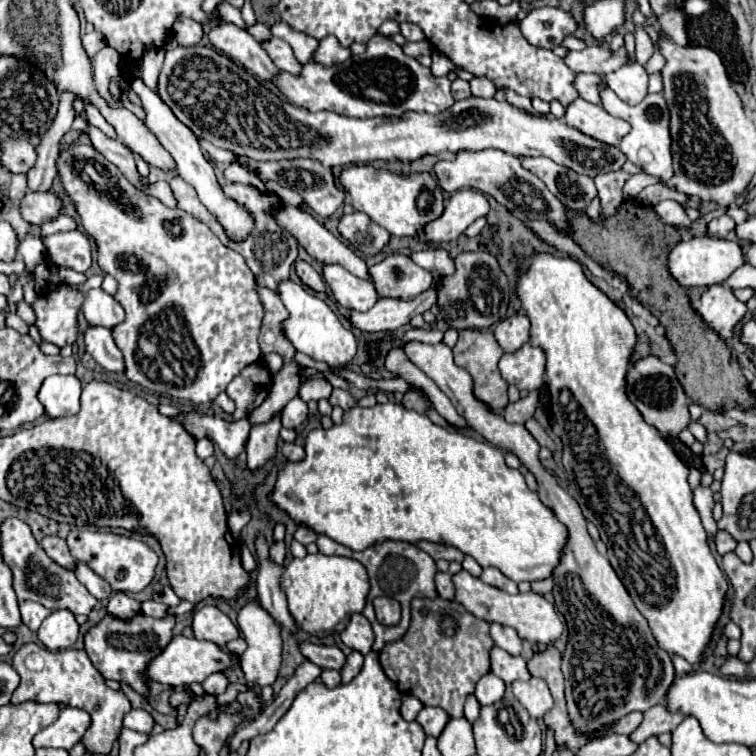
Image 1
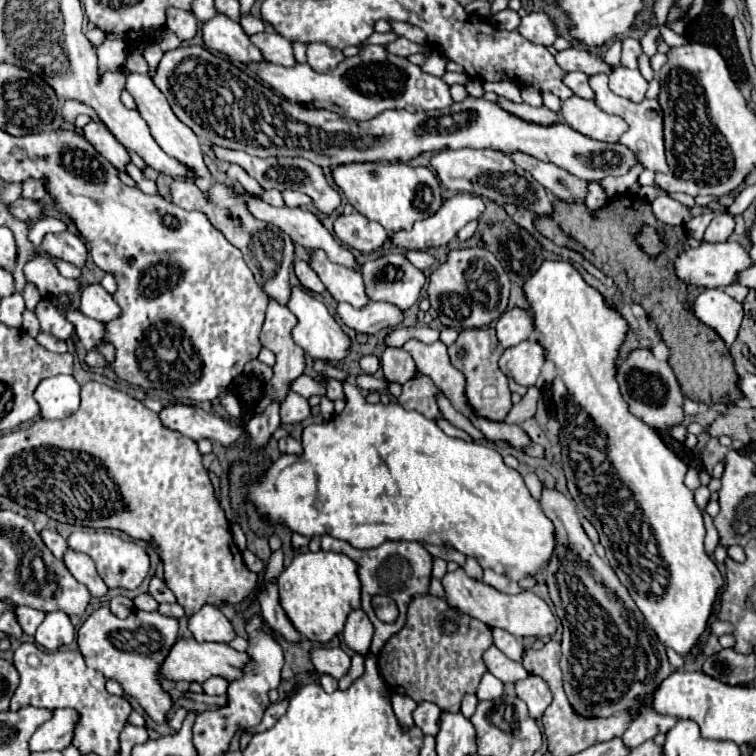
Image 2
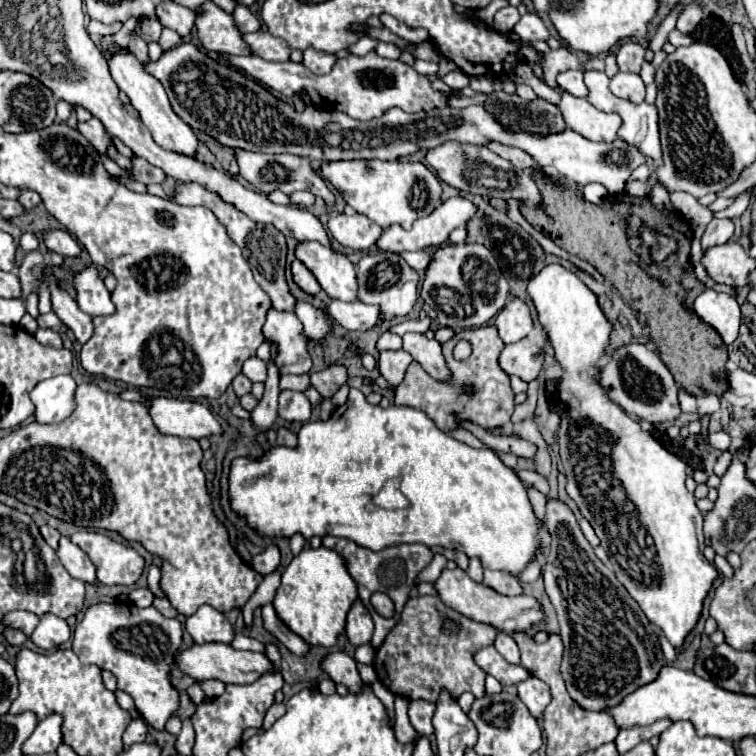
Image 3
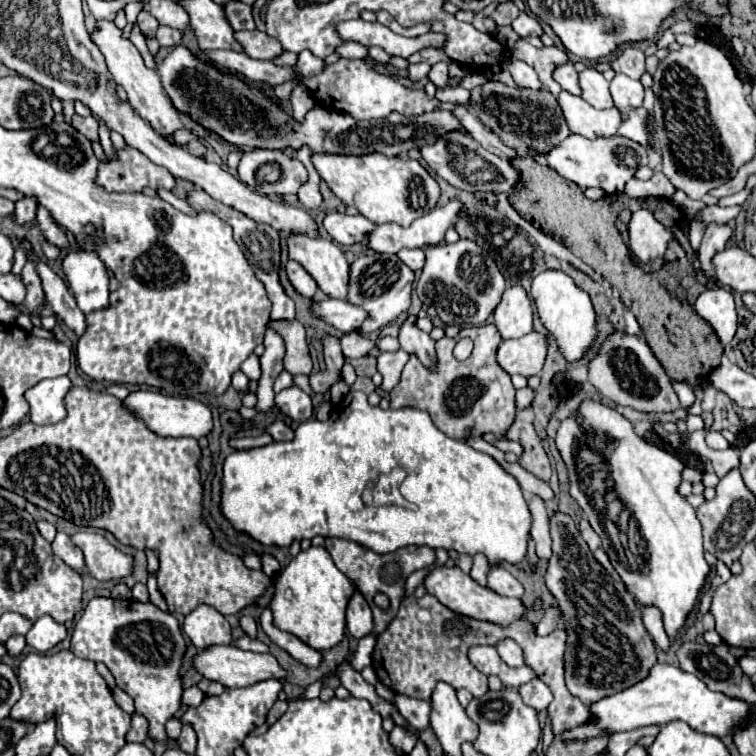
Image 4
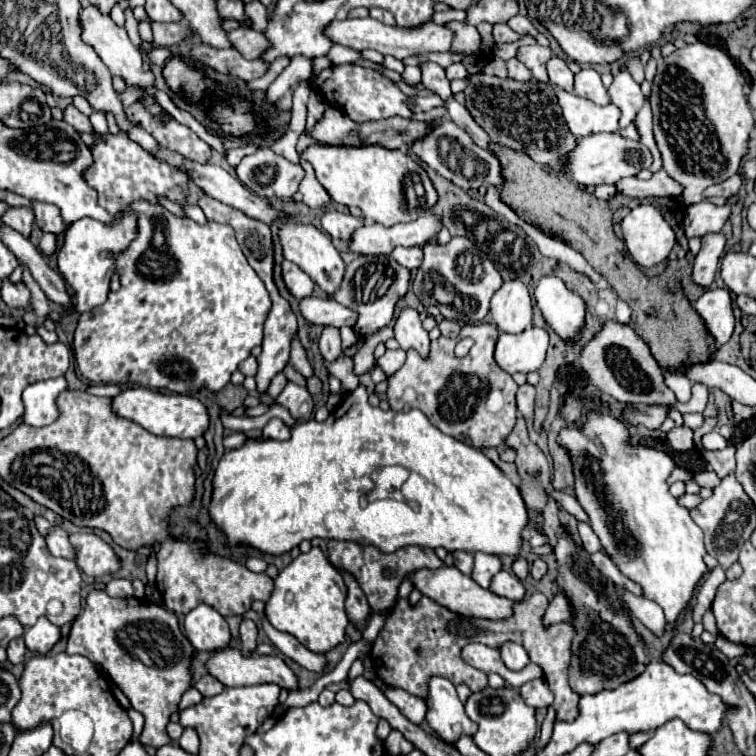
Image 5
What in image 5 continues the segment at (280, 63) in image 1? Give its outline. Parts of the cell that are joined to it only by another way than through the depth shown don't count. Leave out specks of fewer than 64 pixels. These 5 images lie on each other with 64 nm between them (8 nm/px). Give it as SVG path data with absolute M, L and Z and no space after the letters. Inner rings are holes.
M232 30L228 34L228 40L232 46L246 58L254 60L260 58L260 54L268 48L268 38L262 32L248 32L248 30Z

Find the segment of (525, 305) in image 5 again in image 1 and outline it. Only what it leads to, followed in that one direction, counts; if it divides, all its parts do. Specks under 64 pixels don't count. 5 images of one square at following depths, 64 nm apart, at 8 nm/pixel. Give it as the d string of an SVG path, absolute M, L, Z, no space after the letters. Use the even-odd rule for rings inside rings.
M516 312L494 328L494 336L504 352L516 352L524 342L530 340L530 320L524 312Z

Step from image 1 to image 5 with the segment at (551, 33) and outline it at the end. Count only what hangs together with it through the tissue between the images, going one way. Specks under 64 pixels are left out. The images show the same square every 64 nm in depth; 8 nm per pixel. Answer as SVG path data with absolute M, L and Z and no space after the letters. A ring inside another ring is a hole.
M520 14L514 16L512 20L508 20L508 26L510 26L514 32L522 34L522 36L524 36L524 34L530 34L530 36L536 34L536 28L532 26L532 22L530 22L526 16L520 16Z

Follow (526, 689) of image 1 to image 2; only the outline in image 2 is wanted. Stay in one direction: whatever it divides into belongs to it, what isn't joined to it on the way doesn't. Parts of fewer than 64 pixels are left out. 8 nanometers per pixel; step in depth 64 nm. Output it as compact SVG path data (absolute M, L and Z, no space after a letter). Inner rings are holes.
M528 676L520 682L516 682L516 694L518 694L518 698L522 698L526 702L530 716L536 720L544 714L544 710L552 702L550 688L540 676Z

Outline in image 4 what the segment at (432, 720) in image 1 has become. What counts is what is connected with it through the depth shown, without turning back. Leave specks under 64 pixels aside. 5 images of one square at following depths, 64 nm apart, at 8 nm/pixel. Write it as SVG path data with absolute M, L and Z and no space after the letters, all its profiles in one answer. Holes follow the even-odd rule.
M394 694L394 704L398 708L398 712L416 728L416 730L424 730L428 726L428 714L430 714L430 704L424 700L416 700L410 696L400 696Z

